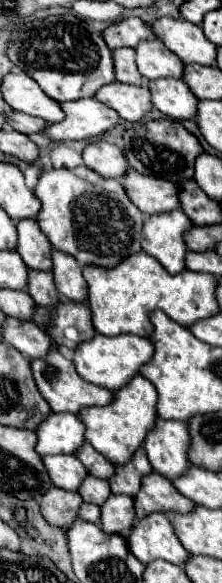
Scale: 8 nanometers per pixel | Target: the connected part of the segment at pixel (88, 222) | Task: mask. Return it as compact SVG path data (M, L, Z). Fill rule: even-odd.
M79 167L79 173L77 169L53 169L53 171L43 171L39 175L35 195L39 197L43 205L37 217L41 231L49 237L51 245L57 251L63 251L75 257L81 265L97 265L97 267L111 269L111 267L117 267L123 259L143 251L141 237L143 237L145 217L139 211L139 207L133 205L123 183L119 183L117 179L105 179L87 167Z

